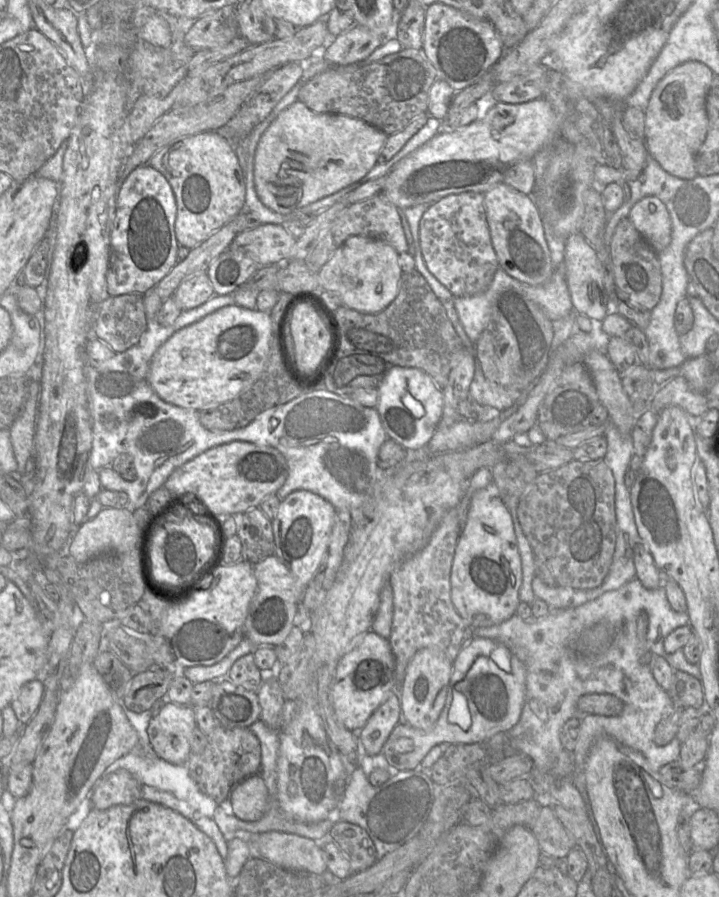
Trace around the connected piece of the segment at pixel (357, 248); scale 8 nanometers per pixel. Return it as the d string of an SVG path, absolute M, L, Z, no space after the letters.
M350 236L331 255L318 271L320 286L323 290L335 293L342 306L364 314L376 314L383 311L396 298L402 270L398 265L398 252L389 244L363 236Z

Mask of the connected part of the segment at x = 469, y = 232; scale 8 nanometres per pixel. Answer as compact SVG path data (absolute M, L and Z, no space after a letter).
M464 192L431 204L419 223L419 243L426 267L453 297L485 291L499 268L484 207L484 193Z

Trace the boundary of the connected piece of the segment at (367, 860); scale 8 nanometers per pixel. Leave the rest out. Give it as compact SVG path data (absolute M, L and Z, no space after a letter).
M337 821L330 829L329 836L348 859L355 873L370 868L377 861L375 845L360 826Z

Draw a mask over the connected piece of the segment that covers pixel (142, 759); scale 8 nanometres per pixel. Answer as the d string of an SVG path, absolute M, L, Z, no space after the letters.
M122 706L122 708L131 725L138 733L139 745L132 753L129 753L115 761L106 769L105 773L118 769L126 770L131 773L142 785L148 785L158 790L169 792L176 798L187 802L192 808L214 821L213 815L219 805L198 789L197 785L190 777L187 767L185 765L171 764L159 758L152 749L147 733L149 723L152 719L151 710L136 713L129 710L125 706Z

